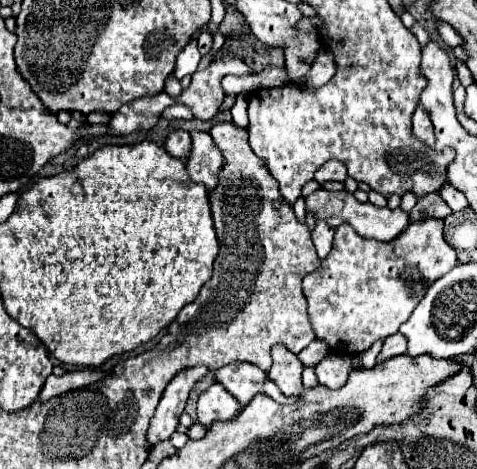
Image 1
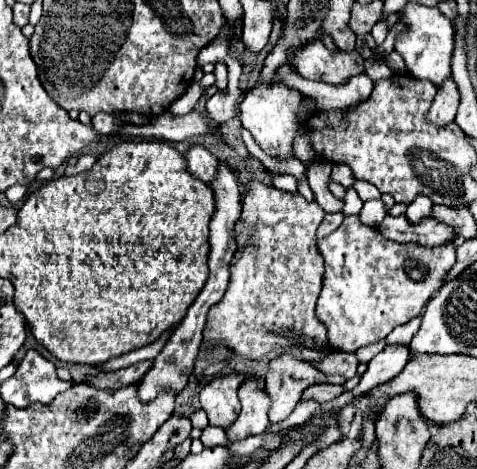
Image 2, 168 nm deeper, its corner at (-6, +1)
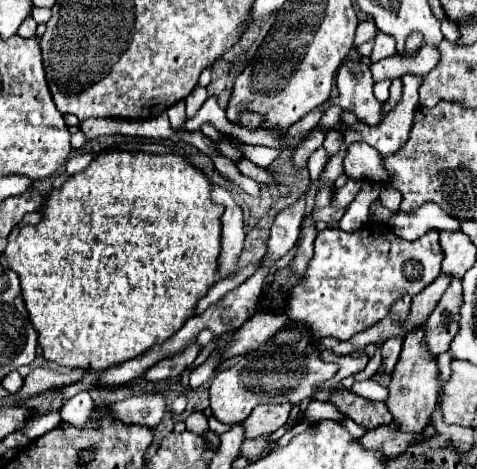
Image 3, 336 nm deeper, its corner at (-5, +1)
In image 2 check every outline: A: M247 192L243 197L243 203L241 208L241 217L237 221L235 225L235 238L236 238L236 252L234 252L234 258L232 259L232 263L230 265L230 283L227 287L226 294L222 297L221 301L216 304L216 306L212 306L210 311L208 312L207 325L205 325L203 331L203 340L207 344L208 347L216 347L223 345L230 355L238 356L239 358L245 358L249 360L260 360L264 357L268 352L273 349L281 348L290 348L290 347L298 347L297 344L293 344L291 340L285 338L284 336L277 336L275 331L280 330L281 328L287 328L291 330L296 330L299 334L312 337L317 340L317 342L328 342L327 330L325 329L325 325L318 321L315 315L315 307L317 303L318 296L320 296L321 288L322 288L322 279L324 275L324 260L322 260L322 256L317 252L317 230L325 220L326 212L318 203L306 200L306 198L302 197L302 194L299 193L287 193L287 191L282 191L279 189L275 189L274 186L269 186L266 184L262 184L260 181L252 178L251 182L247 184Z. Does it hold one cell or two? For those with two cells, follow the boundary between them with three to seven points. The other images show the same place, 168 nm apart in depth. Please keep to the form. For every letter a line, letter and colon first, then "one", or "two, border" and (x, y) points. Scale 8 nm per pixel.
A: one

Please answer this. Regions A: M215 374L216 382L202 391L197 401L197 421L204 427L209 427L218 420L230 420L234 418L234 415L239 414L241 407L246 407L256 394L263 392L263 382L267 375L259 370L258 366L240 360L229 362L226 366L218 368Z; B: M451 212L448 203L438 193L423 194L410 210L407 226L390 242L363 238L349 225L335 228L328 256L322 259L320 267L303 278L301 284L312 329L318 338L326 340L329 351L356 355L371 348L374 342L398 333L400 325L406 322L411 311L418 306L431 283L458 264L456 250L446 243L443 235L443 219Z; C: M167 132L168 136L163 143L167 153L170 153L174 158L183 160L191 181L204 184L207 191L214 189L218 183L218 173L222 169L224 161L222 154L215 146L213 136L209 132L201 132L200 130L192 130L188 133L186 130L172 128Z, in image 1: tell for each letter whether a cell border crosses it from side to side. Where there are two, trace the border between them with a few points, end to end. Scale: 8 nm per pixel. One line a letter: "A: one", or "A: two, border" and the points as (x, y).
A: two, border (216, 382), (222, 385), (241, 406)
B: two, border (442, 219), (426, 217), (422, 220), (409, 221)
C: two, border (189, 132), (190, 146), (184, 161)

